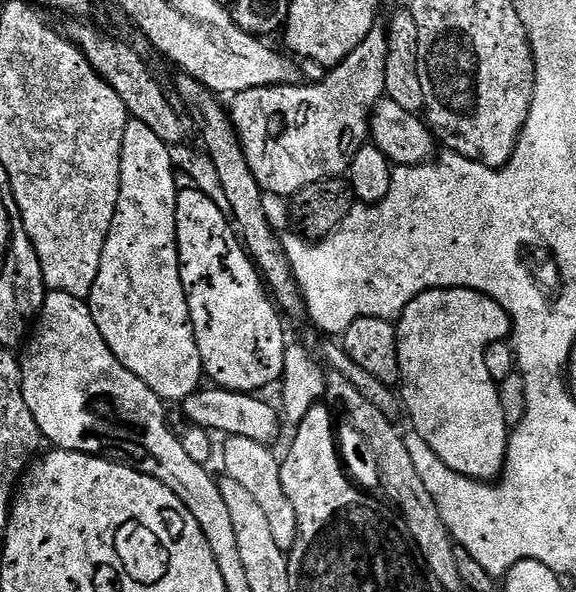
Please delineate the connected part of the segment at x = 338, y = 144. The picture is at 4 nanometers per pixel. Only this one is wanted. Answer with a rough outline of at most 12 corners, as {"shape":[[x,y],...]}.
{"shape":[[375,25],[312,86],[230,99],[264,194],[346,175],[382,102]]}

